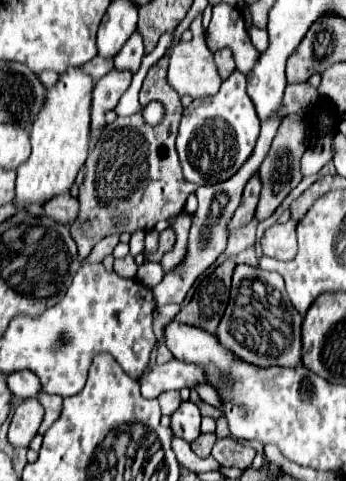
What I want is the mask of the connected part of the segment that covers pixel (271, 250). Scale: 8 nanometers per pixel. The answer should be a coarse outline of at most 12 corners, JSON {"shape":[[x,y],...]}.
{"shape":[[295,221],[275,223],[261,239],[263,253],[289,261],[297,253]]}

